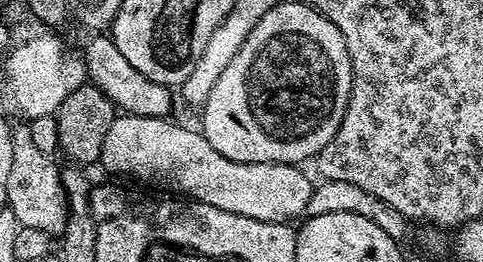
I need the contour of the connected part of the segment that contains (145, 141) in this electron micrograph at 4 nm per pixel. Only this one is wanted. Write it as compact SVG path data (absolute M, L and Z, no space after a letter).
M120 114L109 125L109 133L105 133L102 166L107 166L111 171L120 171L123 175L136 175L139 179L148 179L151 183L164 183L167 187L176 187L192 200L245 217L291 221L294 215L304 214L313 183L299 172L298 166L285 163L238 163L226 159L211 148L209 141L204 139L198 130L186 131L183 127L174 127L167 122L169 121L166 118Z

